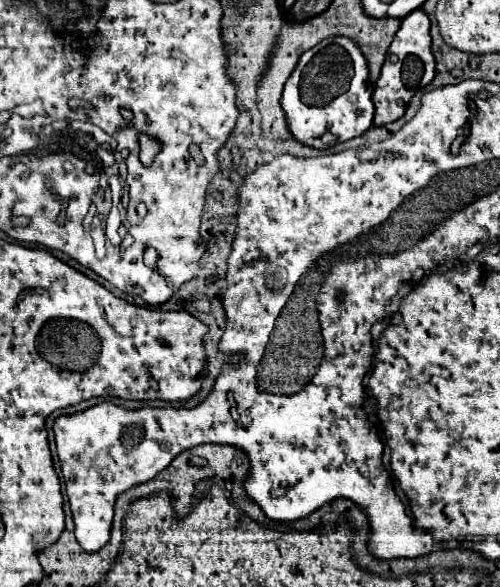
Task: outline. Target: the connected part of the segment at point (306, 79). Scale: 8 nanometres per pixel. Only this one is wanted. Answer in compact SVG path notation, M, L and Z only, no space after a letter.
M337 36L319 42L299 58L285 84L281 108L285 112L289 132L297 138L297 142L323 148L321 138L325 132L333 134L337 142L345 142L371 128L375 112L371 94L373 86L369 82L365 56L353 40Z

